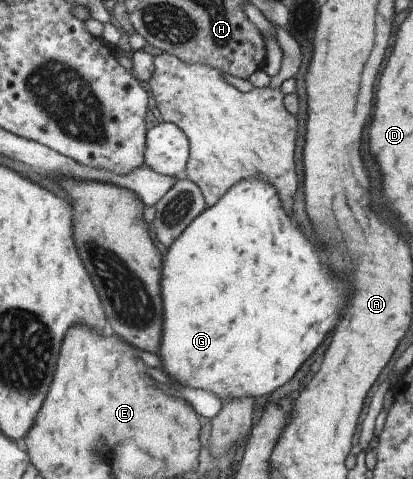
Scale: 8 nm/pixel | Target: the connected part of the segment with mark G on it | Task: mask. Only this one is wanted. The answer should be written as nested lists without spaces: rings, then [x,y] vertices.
[[[259,178],[247,179],[234,184],[227,192],[211,207],[201,211],[185,228],[178,234],[173,242],[165,250],[161,257],[161,304],[163,304],[163,326],[161,326],[161,348],[157,350],[157,356],[161,358],[163,372],[171,378],[174,384],[183,384],[189,389],[201,389],[213,394],[220,400],[221,406],[226,401],[243,399],[245,397],[257,398],[271,394],[273,390],[283,386],[291,377],[307,356],[321,344],[325,334],[336,324],[339,318],[339,308],[345,304],[347,298],[347,284],[335,282],[329,274],[327,266],[319,264],[317,248],[301,236],[301,232],[295,228],[295,224],[283,214],[279,208],[277,193],[268,181]]]

